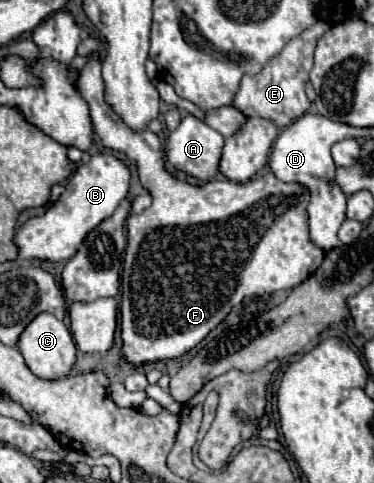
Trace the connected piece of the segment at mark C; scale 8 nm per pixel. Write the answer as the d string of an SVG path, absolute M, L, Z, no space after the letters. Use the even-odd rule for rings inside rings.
M41 312L41 316L35 316L27 324L25 332L21 332L21 336L17 340L17 348L23 354L25 364L29 366L29 370L35 376L45 378L45 380L67 376L69 370L71 370L71 366L75 364L75 352L77 352L77 348L75 348L75 342L71 338L69 328L65 326L63 320L55 318L49 312Z

